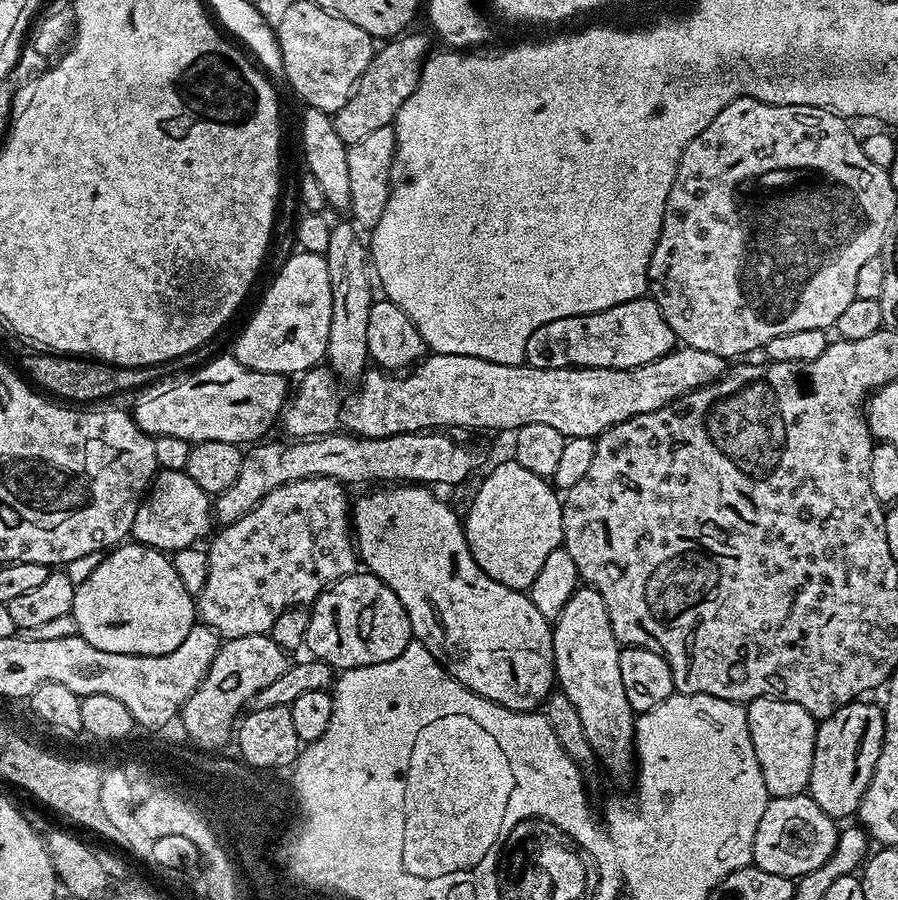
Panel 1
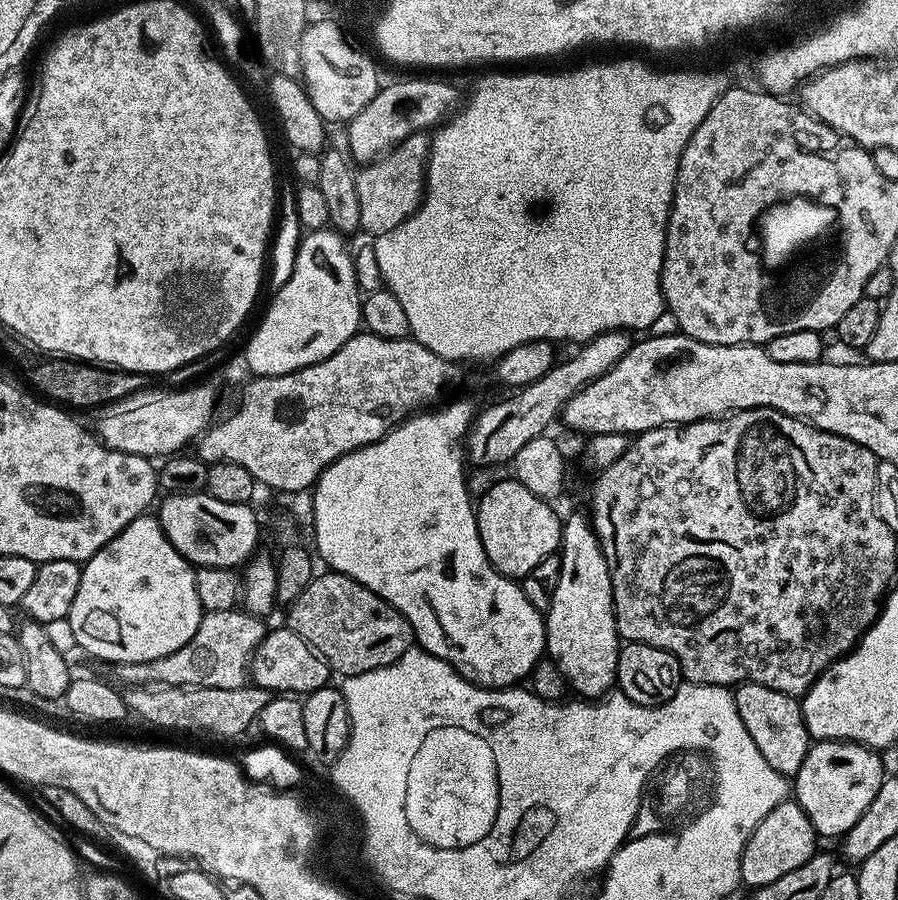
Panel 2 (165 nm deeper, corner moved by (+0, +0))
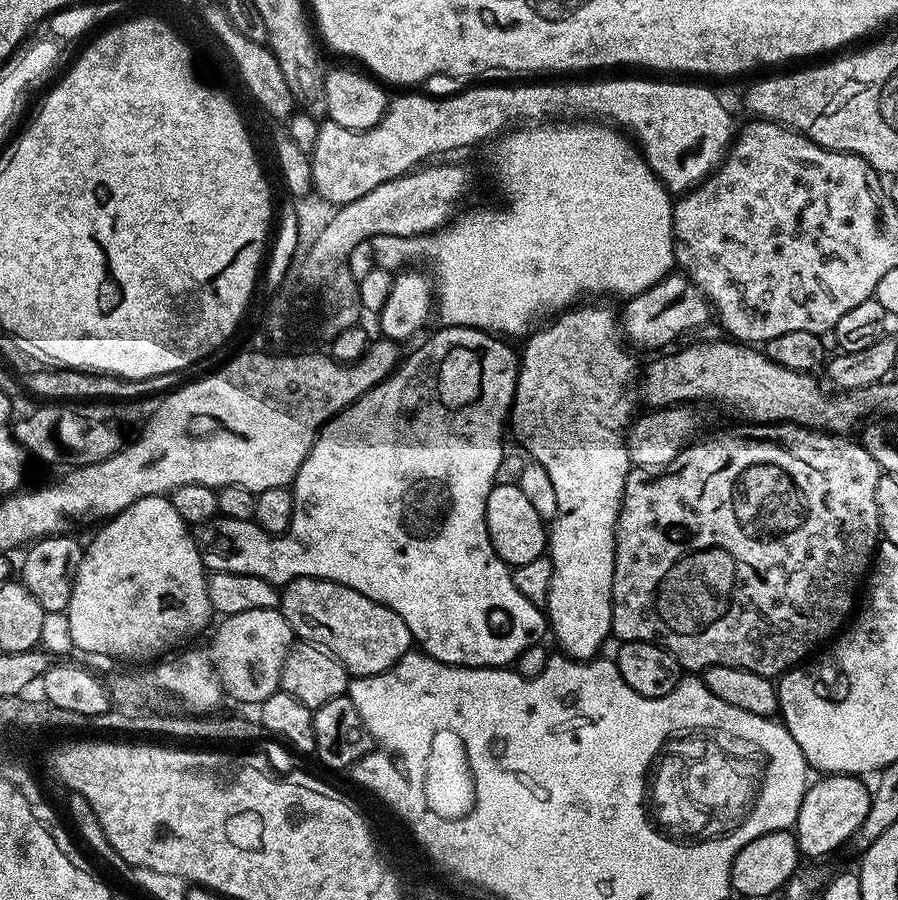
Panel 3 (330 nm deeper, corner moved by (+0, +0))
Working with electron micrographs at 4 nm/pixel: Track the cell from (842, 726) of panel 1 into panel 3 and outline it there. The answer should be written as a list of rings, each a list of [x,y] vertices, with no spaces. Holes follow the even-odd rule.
[[[824,774],[816,779],[813,779],[808,785],[794,825],[796,845],[798,845],[805,857],[824,856],[827,852],[834,851],[839,844],[844,844],[847,840],[849,843],[855,837],[856,831],[862,826],[862,822],[872,805],[872,794],[869,785],[864,785],[865,781],[861,777],[845,776],[843,774]]]

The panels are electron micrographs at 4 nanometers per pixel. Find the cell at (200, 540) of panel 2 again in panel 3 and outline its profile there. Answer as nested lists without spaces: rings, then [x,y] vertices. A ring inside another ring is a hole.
[[[440,326],[440,327],[437,327],[437,329],[438,329],[438,330],[437,330],[437,332],[436,332],[436,333],[434,333],[434,334],[433,334],[433,336],[432,336],[432,337],[430,337],[430,338],[429,338],[429,340],[428,340],[428,341],[426,341],[426,342],[425,342],[425,344],[420,344],[420,345],[418,345],[418,346],[417,346],[417,348],[416,348],[416,349],[414,349],[414,350],[413,350],[413,352],[412,352],[412,353],[410,353],[410,354],[409,354],[409,356],[408,356],[408,353],[407,353],[407,355],[405,355],[405,356],[404,356],[404,357],[403,357],[403,359],[401,359],[401,361],[400,361],[400,363],[399,363],[399,365],[398,365],[398,367],[397,367],[397,369],[396,369],[396,371],[395,371],[395,372],[392,372],[392,373],[390,373],[390,374],[389,374],[389,375],[388,375],[388,376],[387,376],[387,377],[386,377],[386,378],[385,378],[385,379],[384,379],[384,381],[383,381],[383,383],[381,383],[381,384],[380,384],[380,385],[379,385],[379,386],[378,386],[378,387],[374,387],[374,388],[372,388],[372,389],[371,389],[371,391],[369,391],[369,392],[368,392],[368,393],[367,393],[367,395],[365,395],[365,396],[364,396],[364,397],[363,397],[363,398],[362,398],[362,399],[361,399],[361,400],[358,400],[358,401],[356,401],[356,403],[355,403],[355,404],[352,404],[352,405],[351,405],[351,407],[349,407],[349,408],[345,408],[345,409],[344,409],[344,411],[343,411],[343,412],[341,412],[341,413],[340,413],[340,415],[338,415],[338,416],[336,416],[336,417],[335,417],[335,419],[333,419],[333,420],[330,420],[330,421],[328,421],[328,423],[327,423],[327,425],[326,425],[326,427],[325,427],[325,428],[324,428],[324,429],[323,429],[323,432],[322,432],[322,434],[321,434],[321,435],[319,435],[319,436],[317,436],[317,438],[316,438],[316,441],[315,441],[315,442],[314,442],[314,446],[313,446],[313,447],[312,447],[312,449],[311,449],[311,450],[310,450],[310,454],[309,454],[309,455],[308,455],[308,457],[307,457],[307,458],[306,458],[306,462],[302,462],[302,466],[301,466],[301,467],[300,467],[300,469],[299,469],[299,470],[298,470],[298,474],[297,474],[297,475],[296,475],[296,478],[295,478],[295,481],[294,481],[294,495],[295,495],[295,497],[296,497],[296,505],[295,505],[295,506],[294,506],[294,514],[293,514],[293,515],[292,515],[292,522],[291,522],[291,524],[290,524],[290,526],[289,526],[289,527],[288,527],[288,530],[287,530],[287,532],[285,532],[285,533],[283,533],[283,534],[273,534],[273,533],[270,533],[270,532],[268,532],[268,531],[267,531],[267,530],[265,530],[265,528],[260,528],[260,527],[259,527],[259,526],[258,526],[258,525],[256,525],[256,521],[255,521],[255,520],[225,520],[225,519],[223,519],[223,518],[217,518],[217,519],[215,519],[215,520],[211,520],[211,522],[210,522],[210,523],[209,523],[209,524],[201,524],[201,525],[199,525],[199,528],[198,528],[198,531],[197,531],[197,532],[196,532],[196,533],[195,533],[195,537],[196,537],[196,545],[198,545],[198,547],[200,547],[200,557],[201,557],[201,558],[202,558],[202,562],[203,562],[203,563],[204,563],[204,567],[205,567],[205,569],[207,569],[207,571],[208,571],[208,572],[209,572],[209,573],[213,573],[213,572],[229,572],[229,573],[230,573],[230,574],[254,574],[254,578],[266,578],[266,582],[270,582],[270,583],[271,583],[271,584],[274,584],[274,585],[277,585],[277,586],[283,586],[283,585],[285,585],[285,584],[288,584],[288,583],[290,583],[290,582],[291,582],[291,581],[292,581],[292,580],[297,580],[297,579],[298,579],[298,578],[302,578],[302,577],[303,577],[303,576],[317,576],[317,577],[318,577],[318,578],[322,578],[322,579],[323,579],[323,580],[333,580],[333,581],[334,581],[334,582],[338,582],[338,583],[339,583],[339,584],[341,584],[341,585],[342,585],[342,586],[350,586],[350,587],[351,587],[351,588],[353,588],[353,589],[354,589],[354,590],[358,590],[358,594],[366,594],[366,598],[370,598],[370,599],[371,599],[371,600],[373,600],[373,601],[374,601],[374,602],[378,602],[378,603],[379,603],[379,604],[381,604],[381,605],[382,605],[382,606],[386,606],[386,607],[387,607],[387,608],[389,608],[389,609],[390,609],[390,610],[394,610],[394,614],[398,614],[398,618],[402,618],[402,622],[406,622],[406,626],[407,626],[407,627],[408,627],[408,629],[409,629],[409,630],[410,630],[410,634],[411,634],[411,635],[412,635],[412,638],[413,638],[413,641],[415,641],[415,643],[416,643],[416,644],[417,644],[417,645],[419,645],[419,647],[420,647],[420,648],[421,648],[421,649],[422,649],[422,651],[423,651],[423,653],[424,653],[424,655],[426,655],[426,656],[433,656],[433,658],[435,658],[435,660],[437,660],[437,661],[438,661],[438,662],[442,662],[442,663],[443,663],[443,664],[454,664],[454,665],[456,665],[456,667],[458,667],[458,668],[503,668],[503,669],[507,669],[507,668],[508,668],[508,667],[509,667],[509,666],[512,666],[512,665],[515,665],[515,663],[516,663],[516,659],[517,659],[517,658],[518,658],[518,654],[522,654],[522,650],[526,650],[526,649],[527,649],[527,648],[528,648],[528,647],[530,647],[530,646],[531,646],[531,644],[535,644],[535,643],[537,643],[537,641],[539,641],[539,640],[540,640],[540,639],[541,639],[541,637],[540,637],[540,635],[542,635],[542,634],[543,634],[543,632],[546,632],[546,616],[545,616],[545,613],[544,613],[544,612],[543,612],[543,611],[541,611],[541,609],[538,609],[538,608],[536,608],[536,607],[534,607],[534,605],[533,605],[533,604],[531,604],[531,603],[530,603],[530,602],[526,602],[526,598],[522,598],[522,594],[521,594],[521,592],[520,592],[520,591],[518,591],[518,586],[514,586],[514,578],[513,578],[513,577],[512,577],[512,568],[511,568],[511,567],[510,567],[510,566],[509,566],[509,565],[508,565],[508,564],[507,564],[507,562],[505,562],[505,561],[504,561],[504,560],[503,560],[503,559],[502,559],[502,558],[498,558],[498,554],[497,554],[497,553],[496,553],[496,551],[495,551],[495,550],[494,550],[494,546],[493,546],[493,545],[492,545],[492,543],[491,543],[491,542],[490,542],[490,534],[489,534],[489,533],[488,533],[488,531],[487,531],[487,530],[486,530],[486,498],[487,498],[487,497],[488,497],[488,495],[489,495],[489,494],[490,494],[490,490],[491,490],[491,489],[492,489],[492,486],[493,486],[493,484],[495,484],[495,483],[496,483],[496,475],[497,475],[497,474],[498,474],[498,462],[502,462],[502,458],[503,458],[503,457],[504,457],[504,453],[505,453],[505,451],[506,451],[506,445],[504,445],[504,444],[503,444],[503,440],[504,440],[504,424],[505,424],[505,428],[506,428],[506,421],[507,421],[507,420],[508,420],[508,419],[509,419],[509,416],[510,416],[510,413],[511,413],[511,411],[512,411],[512,400],[513,400],[513,398],[515,398],[515,397],[516,397],[516,379],[517,379],[517,378],[518,378],[518,374],[519,374],[519,373],[520,373],[520,370],[519,370],[519,367],[518,367],[518,352],[517,352],[517,349],[516,349],[516,348],[515,348],[515,347],[514,347],[514,348],[513,348],[513,349],[512,349],[512,348],[511,348],[511,346],[510,346],[510,345],[508,345],[508,344],[511,344],[511,343],[509,343],[509,341],[508,341],[508,340],[507,340],[507,339],[504,339],[504,338],[501,338],[501,337],[499,337],[499,336],[497,336],[497,335],[495,335],[495,334],[493,334],[493,333],[491,333],[491,332],[483,332],[483,331],[482,331],[482,330],[478,330],[478,329],[477,329],[477,328],[449,328],[449,327],[447,327],[447,326]]]

